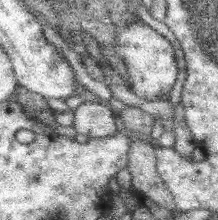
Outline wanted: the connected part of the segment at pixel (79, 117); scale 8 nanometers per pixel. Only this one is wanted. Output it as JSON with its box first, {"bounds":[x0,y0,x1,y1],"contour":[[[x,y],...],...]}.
{"bounds":[74,100,120,138],"contour":[[[84,100],[74,109],[74,128],[76,133],[88,138],[103,138],[114,135],[118,131],[116,122],[120,119],[106,102]]]}

